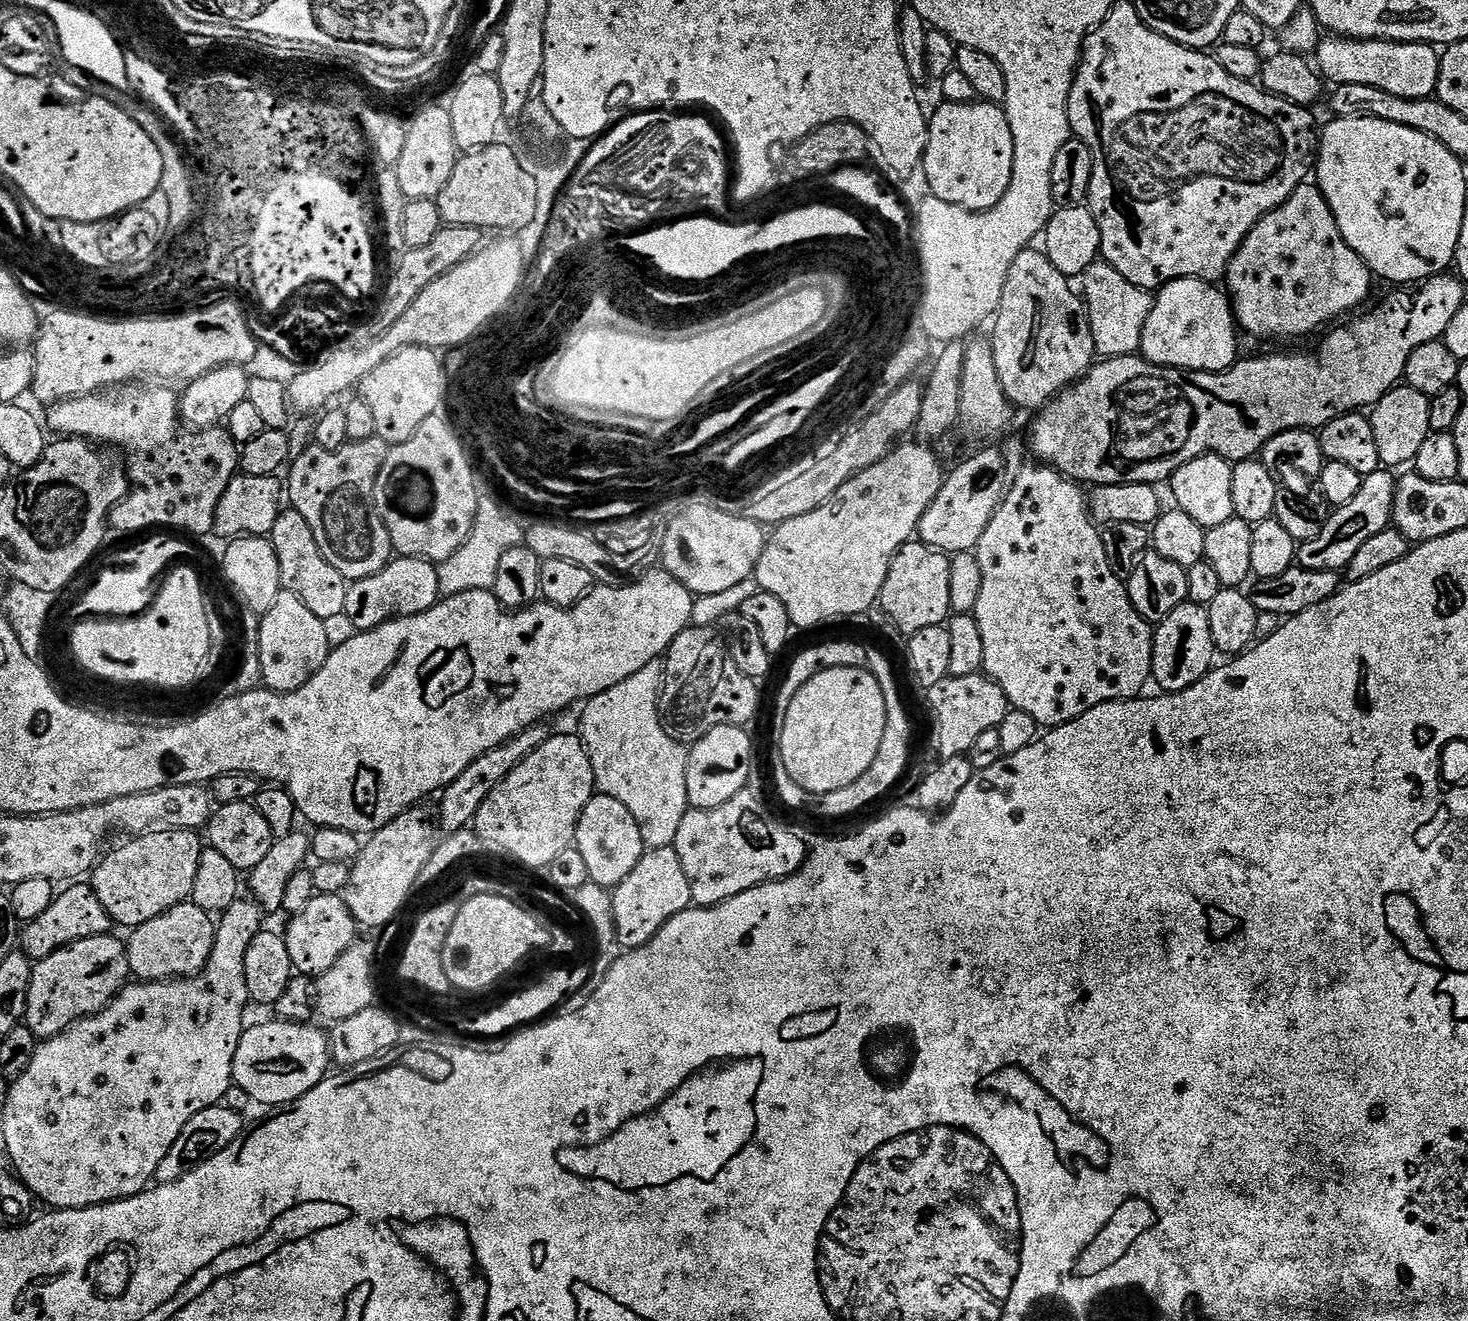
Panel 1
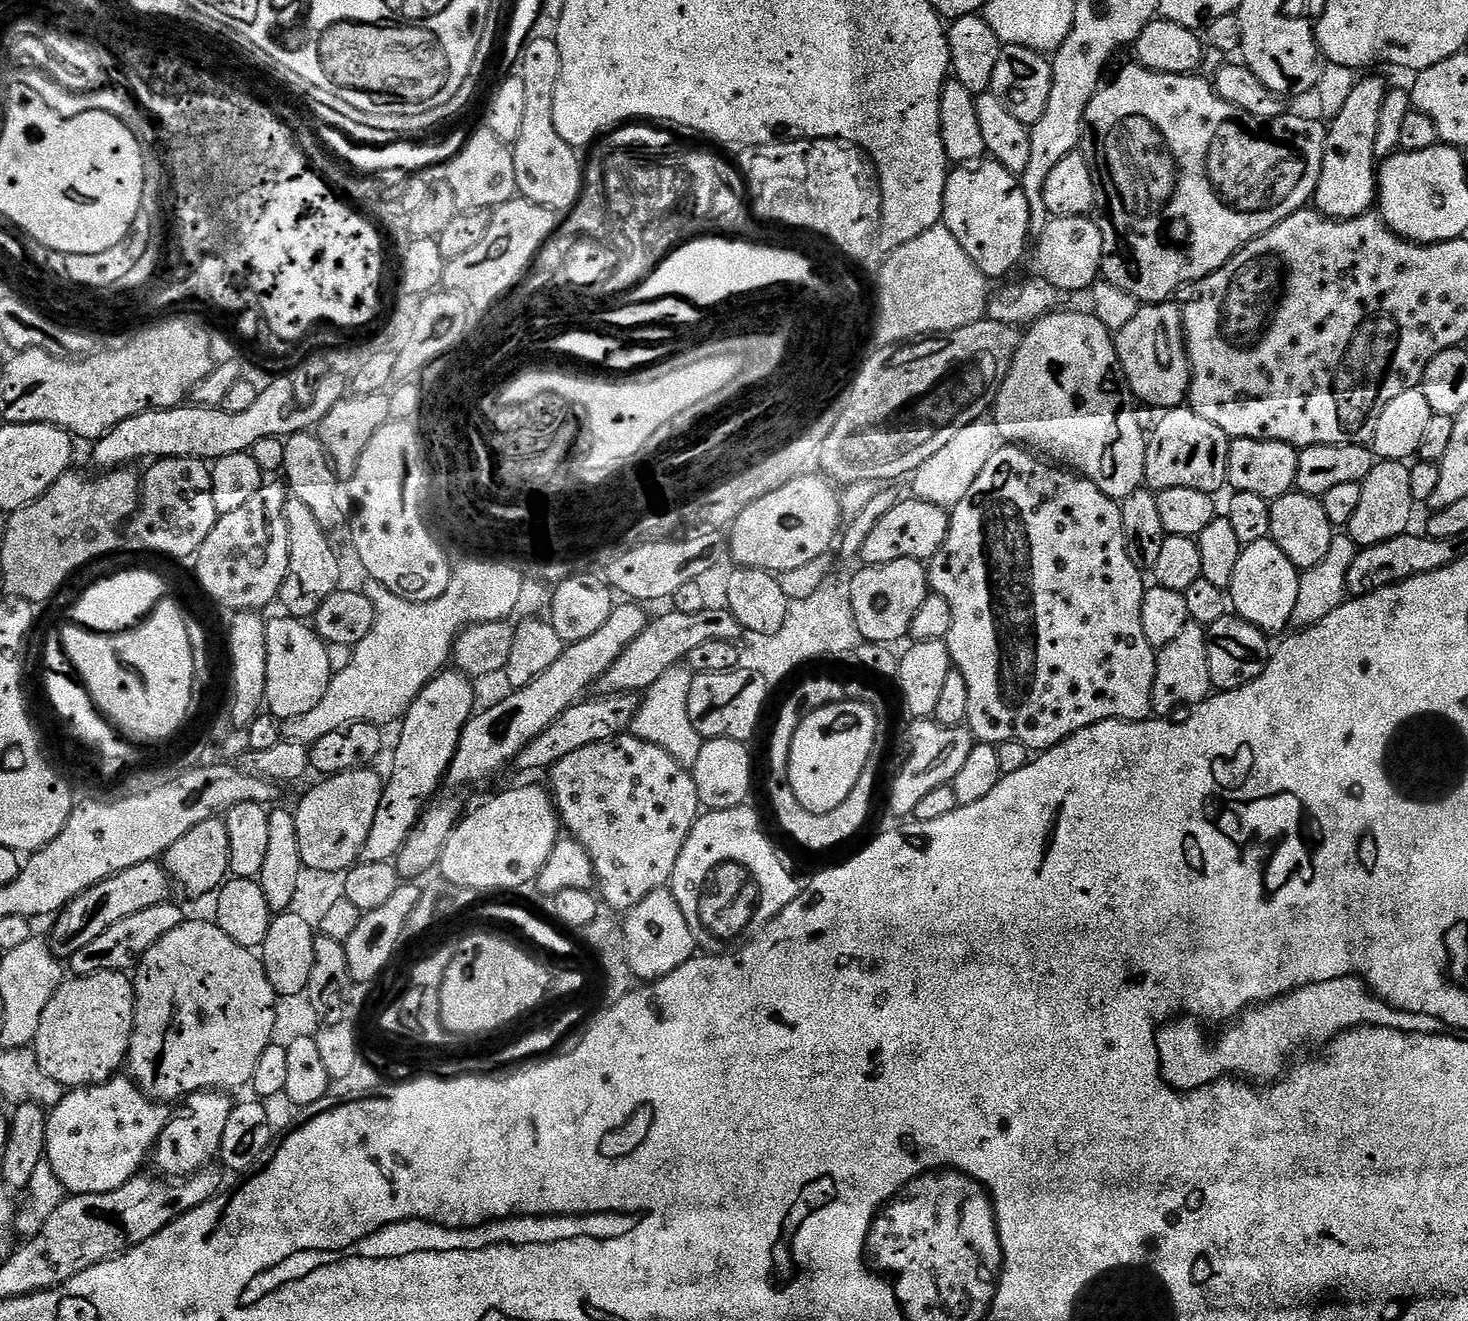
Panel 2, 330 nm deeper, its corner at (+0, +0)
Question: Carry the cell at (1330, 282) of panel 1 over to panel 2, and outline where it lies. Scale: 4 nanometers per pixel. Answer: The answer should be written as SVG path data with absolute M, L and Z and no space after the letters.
M1368 74L1357 79L1350 99L1327 125L1326 150L1322 154L1322 174L1314 197L1315 211L1332 220L1353 220L1373 211L1378 200L1378 158L1374 154L1374 138L1378 135L1378 118L1382 102L1390 91L1380 76Z

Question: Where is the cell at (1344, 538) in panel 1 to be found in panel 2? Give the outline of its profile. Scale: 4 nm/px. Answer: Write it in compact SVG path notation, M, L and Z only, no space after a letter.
M1380 460L1370 470L1370 474L1360 485L1362 499L1354 518L1350 518L1346 529L1347 535L1360 548L1369 548L1387 540L1393 540L1409 531L1408 523L1412 520L1414 501L1410 494L1410 467L1398 460Z

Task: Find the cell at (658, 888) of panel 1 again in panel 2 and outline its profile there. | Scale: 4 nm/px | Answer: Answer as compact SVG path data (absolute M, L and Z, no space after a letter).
M667 887L654 890L631 908L623 917L626 950L633 977L640 982L651 982L666 978L678 966L691 960L698 952L698 941L690 930L690 922L686 922L686 914L682 914L682 906L674 898Z

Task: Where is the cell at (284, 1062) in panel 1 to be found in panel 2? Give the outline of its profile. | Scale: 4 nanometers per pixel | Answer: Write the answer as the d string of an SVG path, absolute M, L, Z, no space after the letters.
M220 1090L191 1092L183 1097L180 1109L171 1113L166 1130L162 1130L160 1141L154 1149L154 1161L168 1178L187 1178L201 1168L209 1167L219 1157L222 1133L234 1107L231 1095Z

